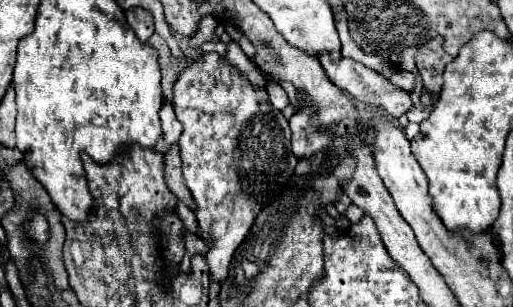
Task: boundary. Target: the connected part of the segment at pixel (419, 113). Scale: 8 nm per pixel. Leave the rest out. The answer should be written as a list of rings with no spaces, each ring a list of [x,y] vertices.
[[[415,85],[415,91],[411,93],[413,107],[411,107],[411,111],[407,113],[409,121],[413,121],[413,123],[421,123],[423,119],[427,119],[427,117],[429,117],[429,111],[431,111],[431,107],[427,107],[427,109],[423,109],[423,107],[421,107],[421,103],[419,103],[419,95],[421,95],[421,85]]]

